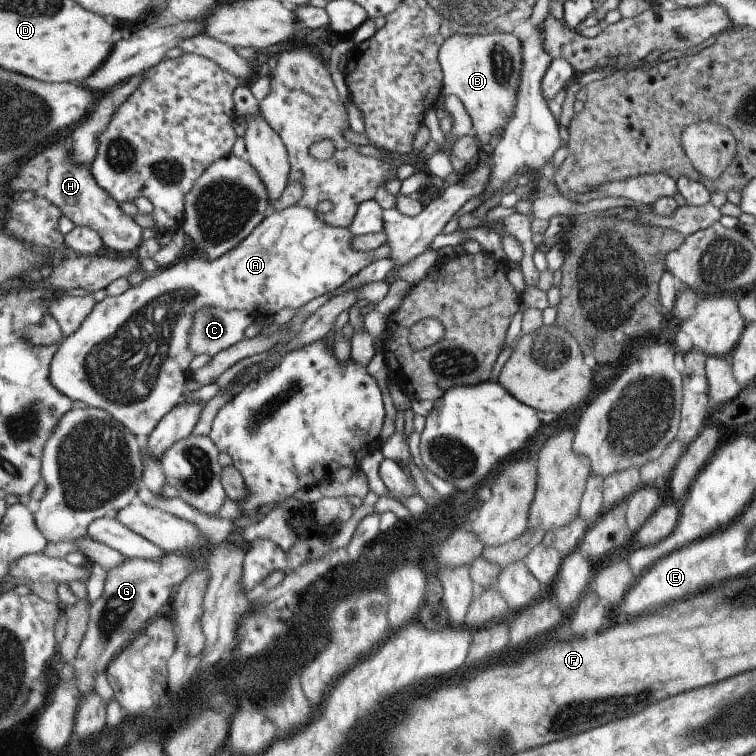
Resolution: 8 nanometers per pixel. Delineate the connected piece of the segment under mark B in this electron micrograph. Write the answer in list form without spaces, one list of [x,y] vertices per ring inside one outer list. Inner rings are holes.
[[[491,32],[491,34],[473,34],[473,36],[471,36],[471,34],[469,34],[469,36],[467,36],[467,34],[455,34],[455,36],[451,36],[451,38],[449,38],[449,40],[443,44],[443,48],[441,48],[440,62],[444,73],[444,95],[455,95],[461,100],[467,114],[469,114],[469,118],[471,118],[472,128],[475,130],[475,138],[479,140],[479,144],[483,150],[489,150],[489,142],[491,142],[493,134],[502,131],[501,136],[504,135],[509,121],[515,114],[519,100],[519,88],[521,88],[521,72],[523,72],[525,68],[522,48],[522,42],[520,42],[519,38],[517,38],[517,36],[511,32]]]

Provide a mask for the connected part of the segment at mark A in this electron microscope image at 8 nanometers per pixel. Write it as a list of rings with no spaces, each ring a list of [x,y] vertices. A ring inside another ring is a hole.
[[[297,204],[272,213],[234,250],[217,260],[181,259],[181,262],[168,269],[162,268],[157,274],[147,275],[146,280],[138,286],[131,286],[121,296],[107,295],[98,302],[81,328],[59,344],[49,374],[53,388],[73,401],[107,410],[133,432],[140,447],[144,448],[149,436],[156,431],[165,416],[180,404],[185,384],[193,377],[189,370],[195,358],[193,350],[189,348],[193,316],[203,308],[247,310],[255,318],[273,317],[283,308],[301,309],[307,302],[341,288],[363,268],[391,254],[388,243],[373,252],[359,252],[353,248],[353,238],[349,227],[335,228],[321,220],[309,206]]]

